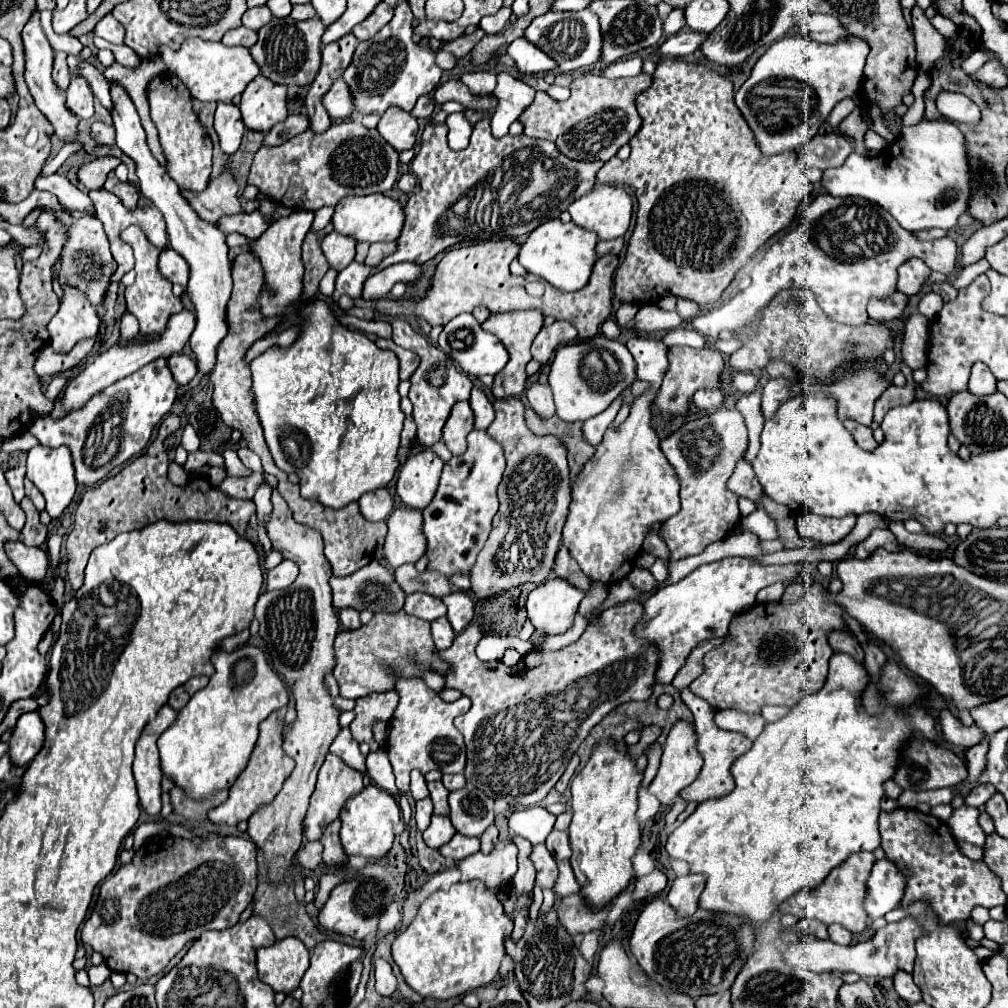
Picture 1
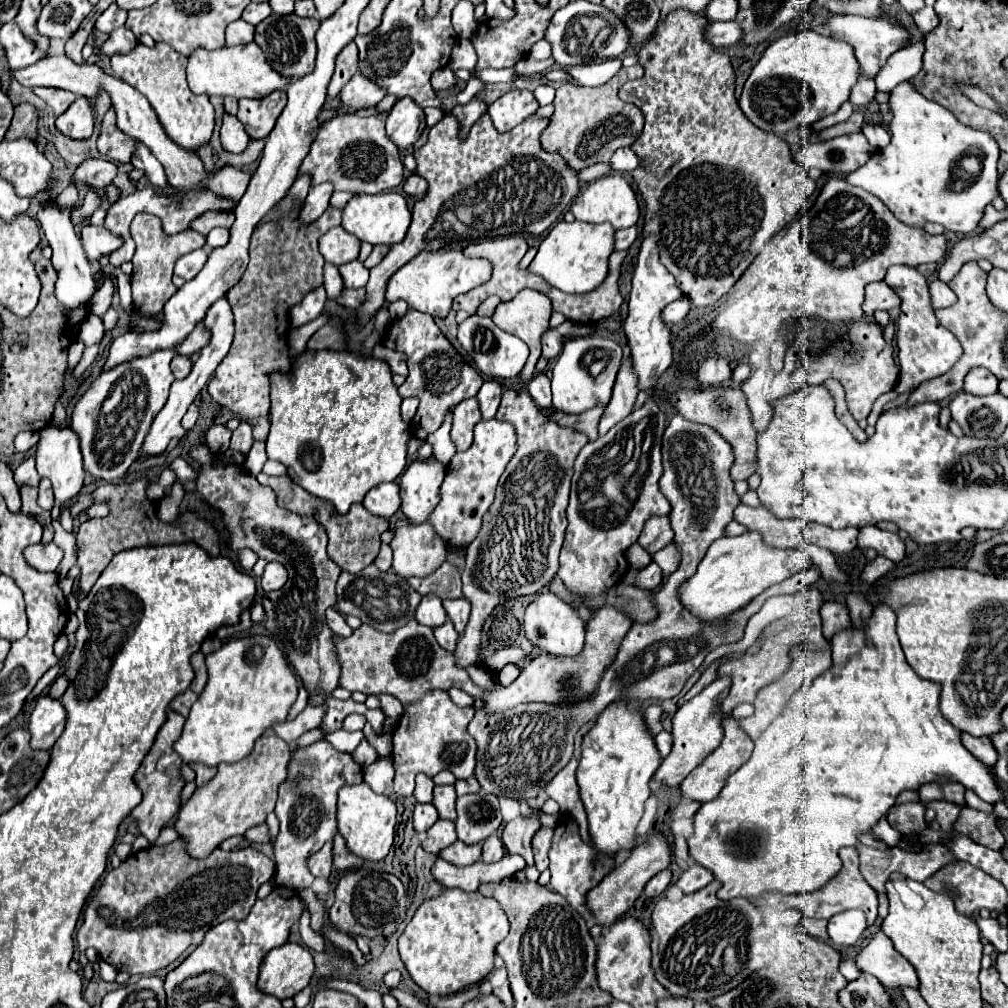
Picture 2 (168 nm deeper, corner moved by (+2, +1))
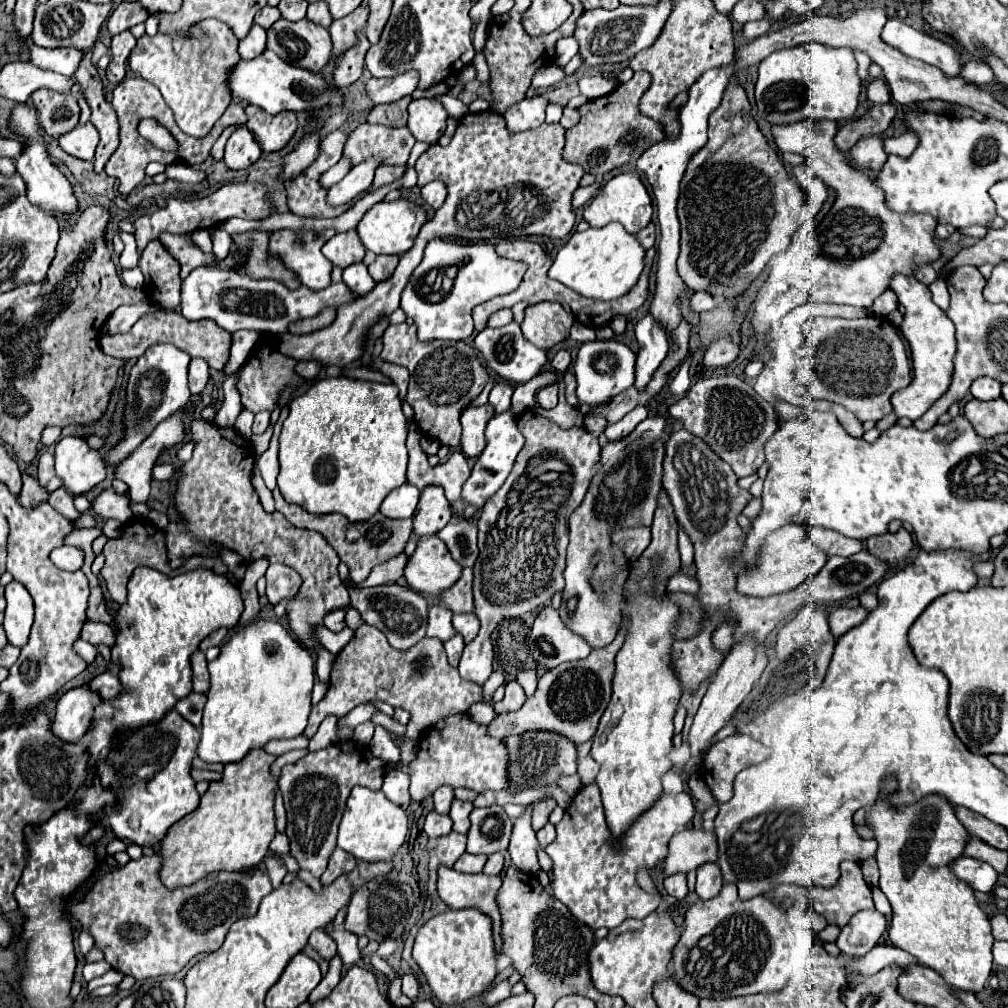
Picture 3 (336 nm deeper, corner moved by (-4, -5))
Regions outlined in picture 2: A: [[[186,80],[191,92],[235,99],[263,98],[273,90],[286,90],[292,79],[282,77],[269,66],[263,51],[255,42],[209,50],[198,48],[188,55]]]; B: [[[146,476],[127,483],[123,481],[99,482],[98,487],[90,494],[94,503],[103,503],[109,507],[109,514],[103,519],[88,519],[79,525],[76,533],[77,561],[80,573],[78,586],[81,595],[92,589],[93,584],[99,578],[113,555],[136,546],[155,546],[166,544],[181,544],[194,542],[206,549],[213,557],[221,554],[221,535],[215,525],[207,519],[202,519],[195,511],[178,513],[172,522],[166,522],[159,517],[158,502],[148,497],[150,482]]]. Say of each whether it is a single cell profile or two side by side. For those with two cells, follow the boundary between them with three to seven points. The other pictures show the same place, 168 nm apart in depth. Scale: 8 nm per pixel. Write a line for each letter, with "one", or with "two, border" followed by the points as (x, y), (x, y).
A: one
B: one

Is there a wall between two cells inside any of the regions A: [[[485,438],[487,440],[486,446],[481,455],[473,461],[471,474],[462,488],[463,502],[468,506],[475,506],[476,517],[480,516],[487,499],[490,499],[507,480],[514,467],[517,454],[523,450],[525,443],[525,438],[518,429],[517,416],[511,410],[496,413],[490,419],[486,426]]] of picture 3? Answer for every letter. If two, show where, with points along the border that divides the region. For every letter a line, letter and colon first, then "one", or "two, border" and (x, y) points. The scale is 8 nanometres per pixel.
A: one

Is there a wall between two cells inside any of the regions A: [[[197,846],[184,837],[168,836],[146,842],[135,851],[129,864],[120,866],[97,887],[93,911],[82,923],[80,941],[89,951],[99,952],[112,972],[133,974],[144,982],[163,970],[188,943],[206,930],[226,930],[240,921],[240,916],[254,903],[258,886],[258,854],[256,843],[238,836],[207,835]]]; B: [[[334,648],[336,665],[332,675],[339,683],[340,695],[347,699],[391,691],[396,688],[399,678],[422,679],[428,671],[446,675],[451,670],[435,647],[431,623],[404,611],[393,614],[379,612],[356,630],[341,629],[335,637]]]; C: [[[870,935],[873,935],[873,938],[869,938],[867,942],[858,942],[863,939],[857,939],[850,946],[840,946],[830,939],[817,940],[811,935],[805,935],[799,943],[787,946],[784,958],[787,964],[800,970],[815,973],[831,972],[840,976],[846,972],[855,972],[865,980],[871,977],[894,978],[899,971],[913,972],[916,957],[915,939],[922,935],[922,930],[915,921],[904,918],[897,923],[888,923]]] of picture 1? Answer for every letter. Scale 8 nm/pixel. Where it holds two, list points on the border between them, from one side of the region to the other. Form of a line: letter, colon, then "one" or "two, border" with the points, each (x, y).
A: one
B: one
C: one

